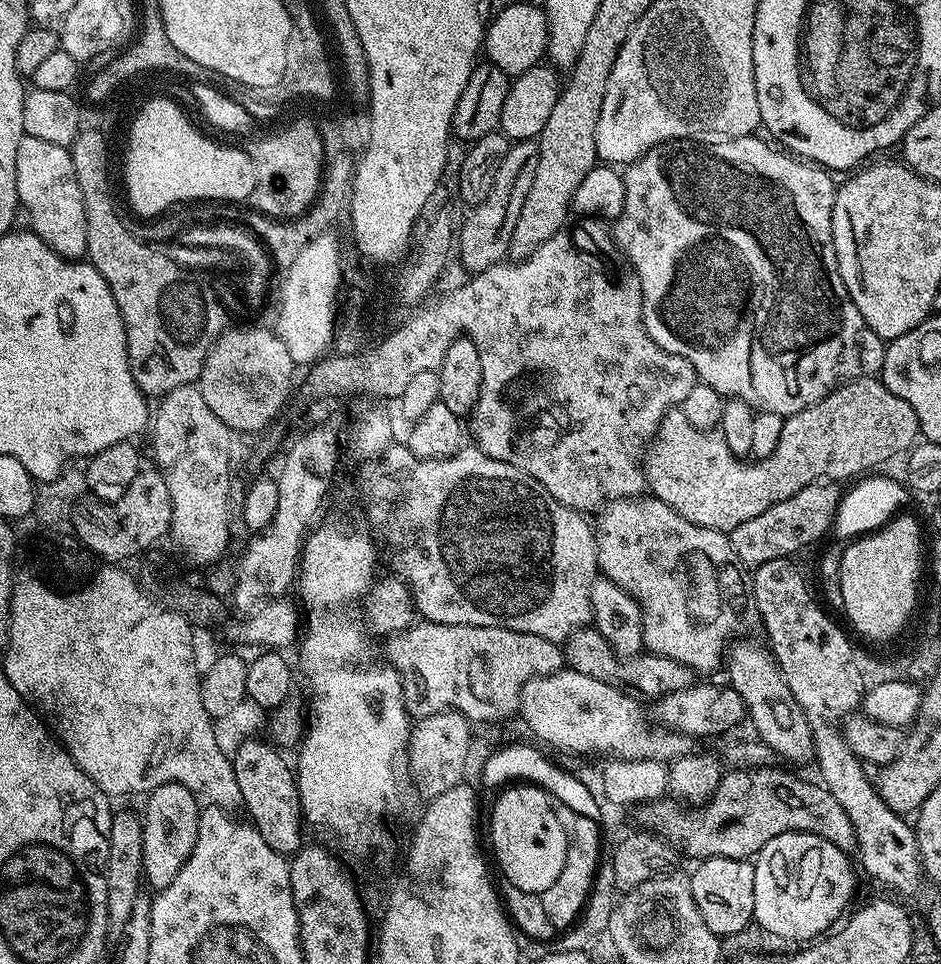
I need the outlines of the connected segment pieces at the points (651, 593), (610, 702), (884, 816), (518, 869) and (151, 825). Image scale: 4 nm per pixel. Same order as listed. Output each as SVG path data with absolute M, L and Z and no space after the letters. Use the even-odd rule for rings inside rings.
M644 499L613 500L599 509L595 517L597 520L594 520L598 549L596 567L605 578L622 586L640 603L644 648L647 651L674 662L682 662L700 674L719 664L721 667L730 641L740 634L735 632L742 631L748 619L754 616L754 604L750 599L750 584L745 569L736 559L732 541L725 533L708 527L699 528L660 500Z
M561 670L526 682L520 695L519 715L524 716L529 730L538 739L553 744L560 752L573 752L576 756L673 762L693 751L689 737L657 726L651 719L648 721L640 704L637 697L606 682L598 682L598 678Z
M803 712L812 732L812 746L815 763L818 762L819 781L827 791L837 799L846 810L854 826L856 850L860 852L863 868L878 882L896 890L904 896L919 892L923 875L923 860L920 857L915 827L901 813L896 813L886 806L875 783L870 782L864 768L839 728L839 720L822 719L812 716L812 712ZM824 724L824 728L820 728Z
M508 786L492 808L492 848L504 871L503 879L518 890L541 893L552 885L566 860L566 834L558 822L552 800L535 786Z
M181 784L158 786L153 792L147 793L146 800L148 805L142 808L144 822L142 876L149 889L159 890L170 886L170 882L178 878L178 870L182 870L186 858L190 858L190 850L194 850L194 842L198 838L201 805L198 803L196 793Z

